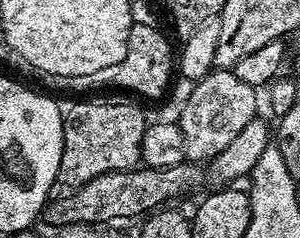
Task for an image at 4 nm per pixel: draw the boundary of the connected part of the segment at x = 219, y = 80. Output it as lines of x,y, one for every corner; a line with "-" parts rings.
214,70
192,85
189,97
181,108
179,123
183,130
185,154
190,161
208,162
218,156
247,126
247,122
258,115
258,89
247,86
231,70

